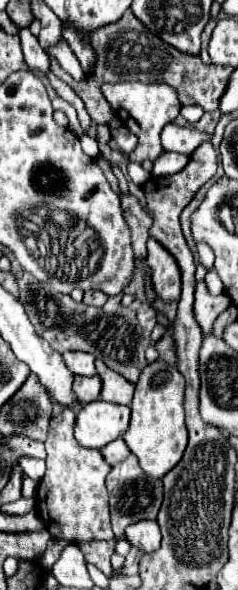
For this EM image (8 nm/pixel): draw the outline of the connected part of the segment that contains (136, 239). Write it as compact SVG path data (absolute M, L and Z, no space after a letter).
M122 195L122 209L124 209L124 219L130 227L130 237L132 237L132 249L138 261L146 259L146 241L148 241L148 229L152 225L152 217L140 207L138 199L134 195Z

